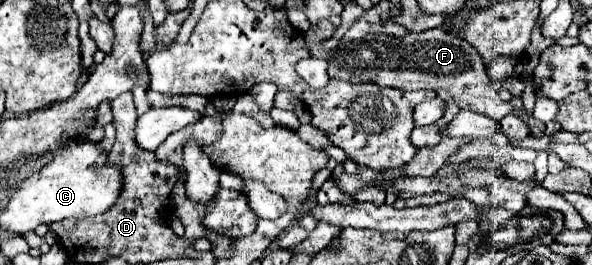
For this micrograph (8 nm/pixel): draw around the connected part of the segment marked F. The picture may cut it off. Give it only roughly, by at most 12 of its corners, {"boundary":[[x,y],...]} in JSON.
{"boundary":[[443,29],[369,33],[329,59],[329,77],[431,89],[495,121],[501,101],[479,53]]}

